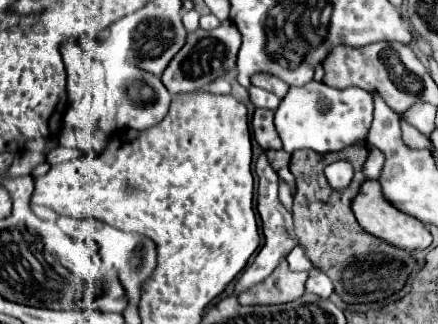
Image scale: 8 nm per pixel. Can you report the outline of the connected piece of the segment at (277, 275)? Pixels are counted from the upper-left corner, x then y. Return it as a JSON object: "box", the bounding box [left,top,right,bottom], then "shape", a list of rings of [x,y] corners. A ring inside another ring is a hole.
{"box":[239,263,309,305],"shape":[[[281,263],[263,283],[239,295],[241,305],[279,305],[299,299],[305,293],[305,281],[309,273],[293,273],[287,263]]]}

